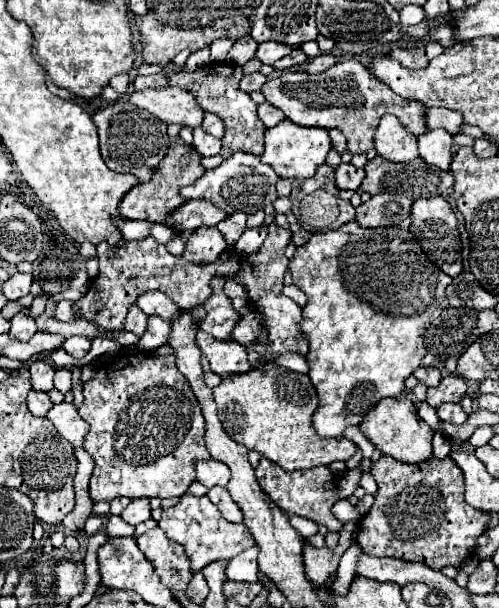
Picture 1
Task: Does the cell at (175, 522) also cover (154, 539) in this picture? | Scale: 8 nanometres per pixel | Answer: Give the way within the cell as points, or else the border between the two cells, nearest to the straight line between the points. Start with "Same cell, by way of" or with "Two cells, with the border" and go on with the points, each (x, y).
Two cells, with the border (158, 527), (164, 530), (170, 540), (184, 547), (184, 552), (187, 553), (188, 558), (191, 560), (193, 575)

